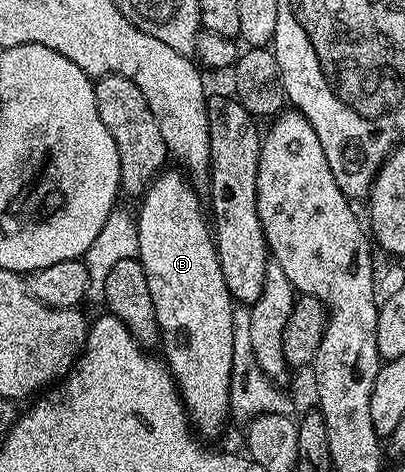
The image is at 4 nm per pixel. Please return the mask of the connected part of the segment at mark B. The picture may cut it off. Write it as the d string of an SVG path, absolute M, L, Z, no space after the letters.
M164 169L157 175L142 195L143 203L139 206L139 214L137 213L138 260L145 268L145 276L149 280L149 296L153 296L153 308L157 312L161 354L175 378L176 386L179 387L179 397L183 400L187 417L191 419L192 427L204 439L215 438L222 432L223 425L227 422L227 414L232 413L229 380L233 366L233 344L237 333L234 310L236 307L225 284L225 276L221 276L221 264L215 251L213 230L209 225L204 203L203 206L199 203L200 195L182 169L171 169Z

